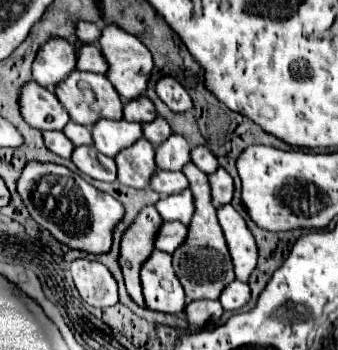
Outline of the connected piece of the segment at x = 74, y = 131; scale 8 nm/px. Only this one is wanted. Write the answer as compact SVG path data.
M68 122L68 126L64 126L62 130L66 134L66 138L74 144L74 146L82 146L82 144L92 144L92 136L90 136L90 128L88 126L80 126L76 122Z

